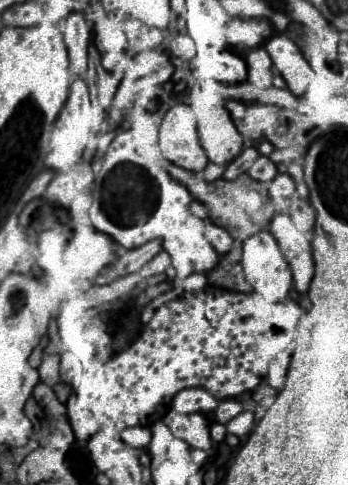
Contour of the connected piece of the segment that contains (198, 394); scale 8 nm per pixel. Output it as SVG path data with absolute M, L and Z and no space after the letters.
M185 388L173 398L173 410L179 414L195 412L213 412L219 406L219 400L203 388Z

